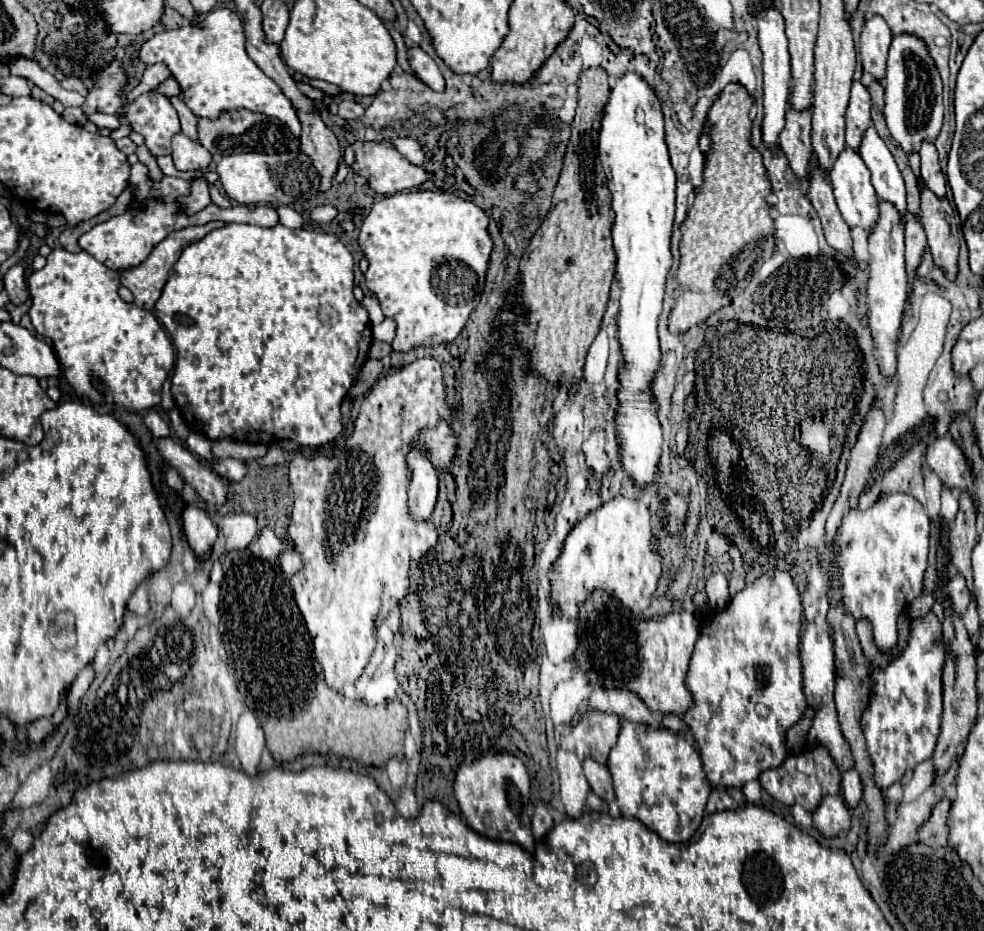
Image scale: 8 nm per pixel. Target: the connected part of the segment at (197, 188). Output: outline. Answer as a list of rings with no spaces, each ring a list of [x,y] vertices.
[[[198,177],[192,181],[192,189],[190,189],[190,195],[182,199],[184,203],[184,209],[188,215],[194,215],[196,211],[202,211],[206,205],[212,203],[210,199],[210,193],[208,193],[208,183],[204,177]]]

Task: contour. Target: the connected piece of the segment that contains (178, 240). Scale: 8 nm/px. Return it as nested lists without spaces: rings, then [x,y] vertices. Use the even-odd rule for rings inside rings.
[[[206,223],[204,227],[186,227],[184,231],[174,231],[172,235],[168,235],[164,241],[160,241],[160,243],[156,245],[156,249],[152,251],[152,255],[150,255],[142,265],[132,267],[132,269],[128,269],[128,271],[122,271],[122,273],[120,273],[120,281],[122,281],[124,287],[128,287],[128,289],[132,291],[134,303],[136,303],[138,307],[146,309],[146,311],[152,311],[154,305],[156,305],[156,301],[158,301],[160,295],[162,295],[162,289],[164,289],[164,285],[166,285],[166,279],[168,279],[168,275],[170,275],[170,271],[172,271],[176,259],[180,257],[182,249],[188,247],[188,243],[194,243],[194,241],[202,239],[210,229],[216,229],[216,227],[220,227],[220,225],[224,225],[224,223]]]

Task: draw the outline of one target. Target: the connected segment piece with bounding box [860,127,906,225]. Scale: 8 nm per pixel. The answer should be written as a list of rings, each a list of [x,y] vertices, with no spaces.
[[[870,127],[864,133],[864,141],[860,145],[860,157],[864,159],[866,167],[872,173],[872,185],[880,201],[888,201],[900,213],[902,225],[906,225],[906,191],[904,179],[896,167],[892,153],[888,151],[886,143],[876,135],[876,129]]]

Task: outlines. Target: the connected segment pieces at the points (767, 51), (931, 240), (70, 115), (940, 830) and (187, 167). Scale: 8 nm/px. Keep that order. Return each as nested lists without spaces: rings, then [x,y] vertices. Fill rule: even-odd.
[[[766,9],[758,17],[758,41],[764,53],[764,119],[762,119],[762,141],[764,145],[776,153],[780,149],[778,137],[786,123],[788,95],[790,95],[790,55],[788,55],[788,39],[784,35],[784,19],[780,19],[778,9]]]
[[[922,191],[922,215],[920,223],[928,237],[928,247],[932,251],[934,263],[944,271],[948,281],[958,277],[958,225],[954,211],[948,201],[936,199],[932,191]]]
[[[66,107],[62,117],[68,121],[68,123],[74,123],[74,125],[84,125],[88,119],[84,115],[84,111],[80,107]]]
[[[942,799],[934,811],[932,811],[932,817],[930,821],[920,829],[920,843],[928,845],[928,847],[944,847],[948,843],[948,813],[950,813],[950,805],[952,801],[950,799]]]
[[[176,133],[172,139],[172,159],[178,171],[196,171],[206,169],[212,155],[198,141],[186,137],[184,133]]]

